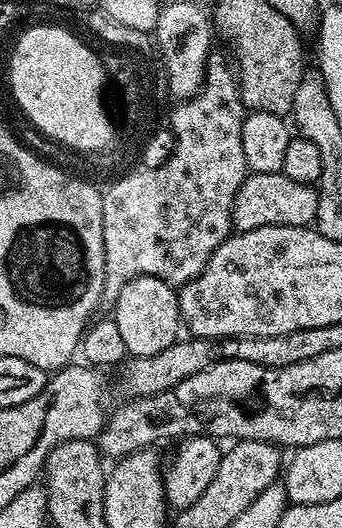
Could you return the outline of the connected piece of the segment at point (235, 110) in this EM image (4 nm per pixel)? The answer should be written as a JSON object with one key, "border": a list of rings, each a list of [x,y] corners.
{"border":[[[210,56],[199,96],[177,112],[176,128],[181,139],[177,157],[167,159],[154,173],[141,174],[128,180],[121,175],[116,178],[114,185],[104,186],[101,194],[105,252],[102,302],[117,301],[119,291],[123,291],[123,287],[136,277],[158,277],[174,287],[187,284],[201,274],[207,259],[211,259],[216,249],[231,236],[234,228],[233,204],[247,176],[241,138],[247,110],[241,103],[241,83],[234,66],[225,65],[224,59],[217,56]]]}

